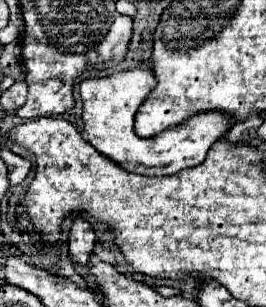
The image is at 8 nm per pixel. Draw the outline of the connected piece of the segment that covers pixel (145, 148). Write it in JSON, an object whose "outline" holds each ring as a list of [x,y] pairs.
{"outline":[[[145,64],[103,78],[83,78],[79,82],[79,92],[83,100],[81,118],[85,124],[83,134],[95,150],[111,160],[117,160],[117,164],[121,164],[125,170],[147,176],[167,176],[201,164],[207,150],[213,146],[215,140],[225,134],[225,130],[231,128],[231,124],[229,120],[225,120],[225,116],[221,116],[221,112],[207,112],[205,116],[193,116],[175,128],[169,128],[169,132],[163,132],[161,136],[153,136],[147,140],[139,138],[133,132],[135,114],[149,92],[155,88],[155,84],[155,72]]]}

